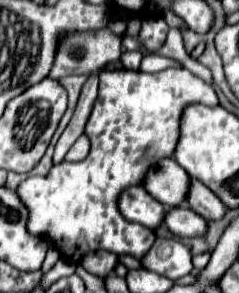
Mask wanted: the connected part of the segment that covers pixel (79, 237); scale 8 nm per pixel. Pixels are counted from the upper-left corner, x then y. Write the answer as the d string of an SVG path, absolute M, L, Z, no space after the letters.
M124 68L100 72L98 98L84 128L84 134L90 138L90 154L82 162L60 162L52 166L48 176L30 176L18 186L18 194L30 210L30 234L50 236L62 258L74 264L78 264L86 252L98 248L114 254L132 254L134 258L142 258L156 240L156 234L142 224L124 222L124 216L118 210L118 194L128 186L140 186L150 166L154 166L160 158L174 154L180 116L188 104L218 106L218 96L210 84L206 84L186 68L166 68L156 74Z

